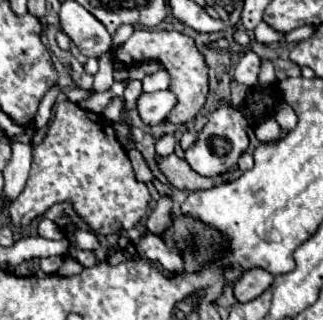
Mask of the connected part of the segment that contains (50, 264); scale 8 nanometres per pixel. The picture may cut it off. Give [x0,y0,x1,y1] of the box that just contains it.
[40,255,64,273]

